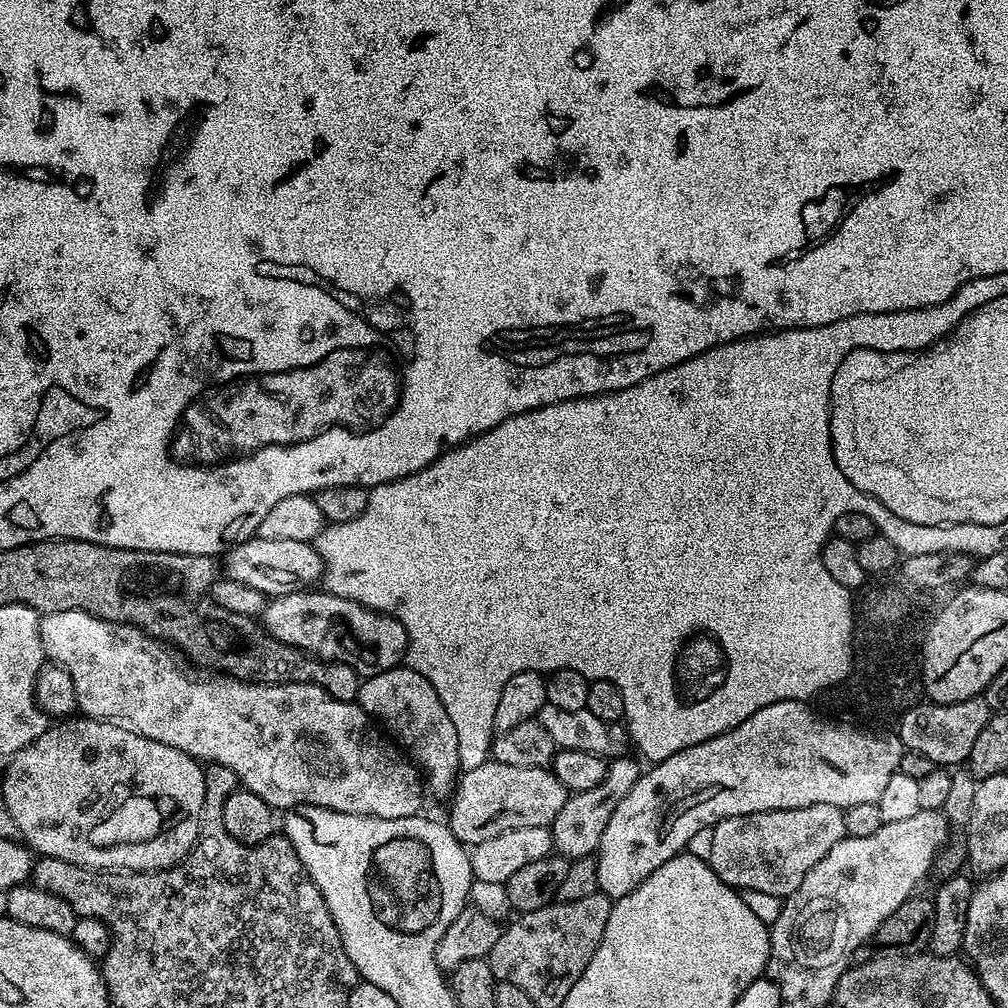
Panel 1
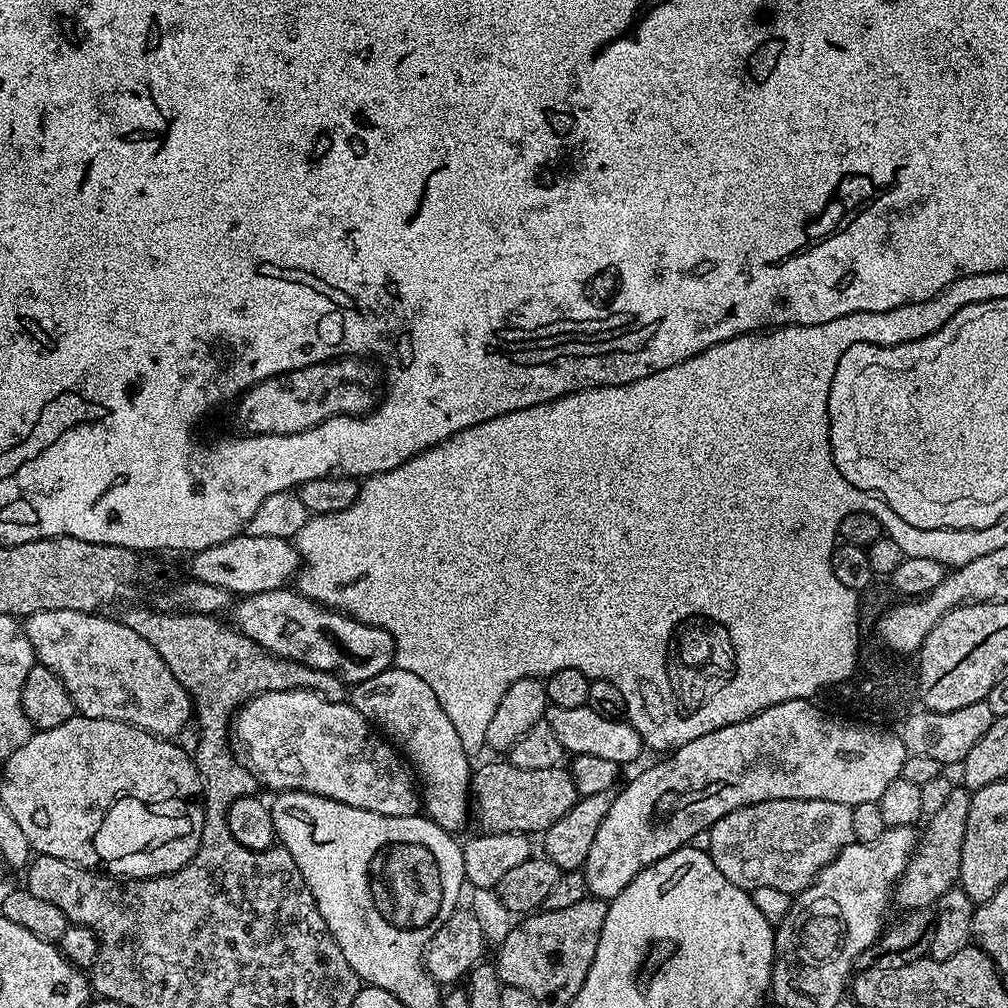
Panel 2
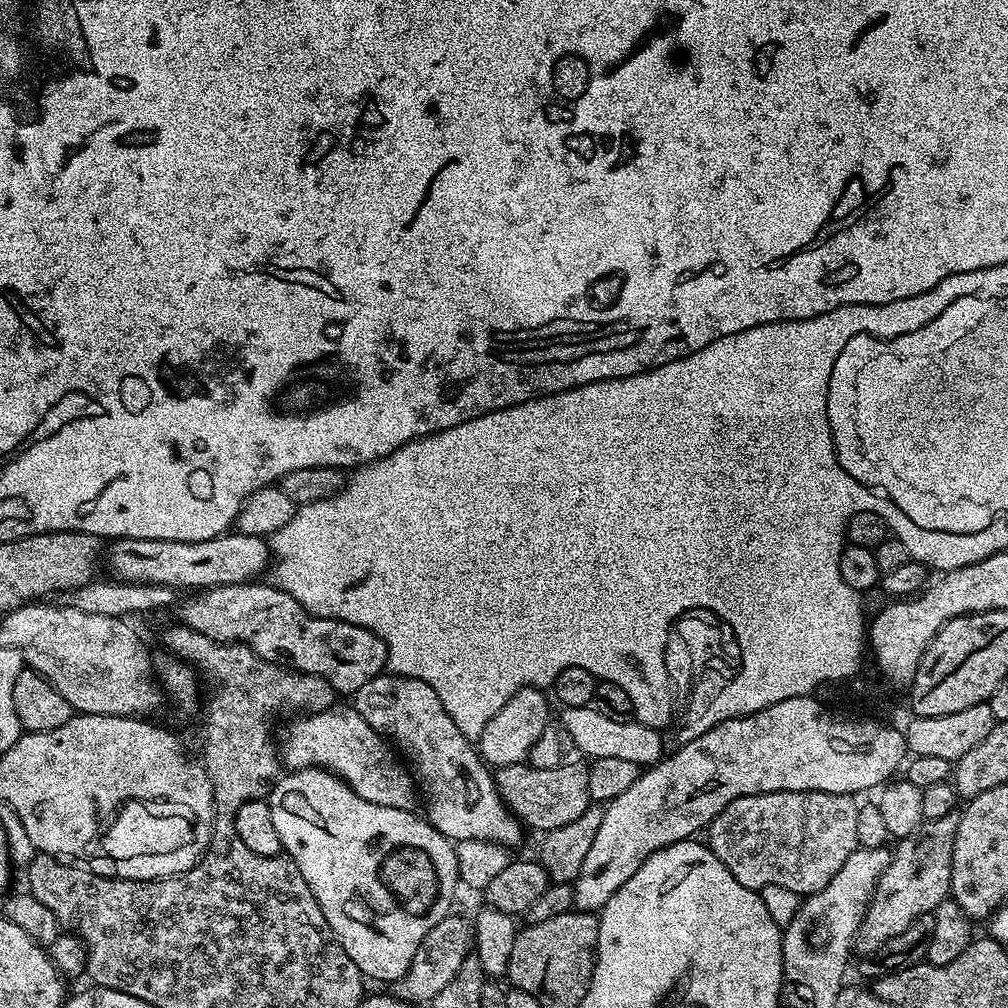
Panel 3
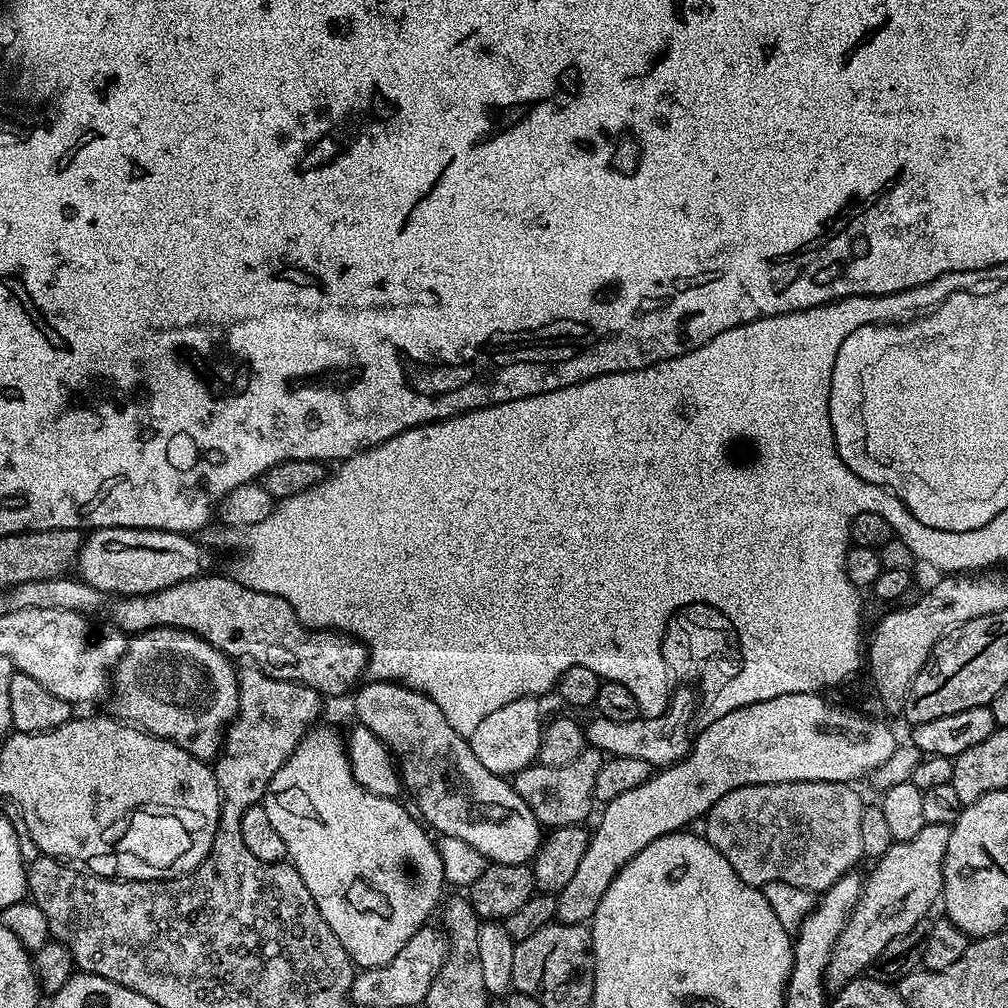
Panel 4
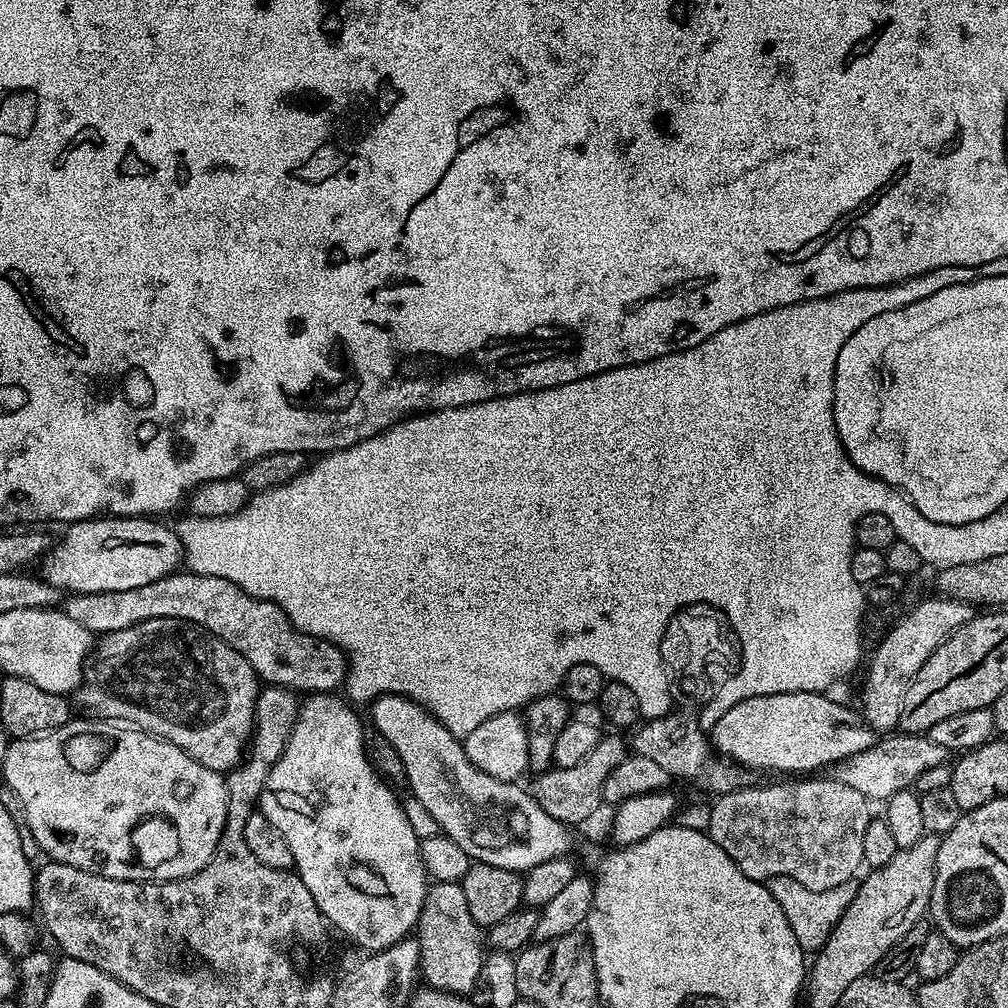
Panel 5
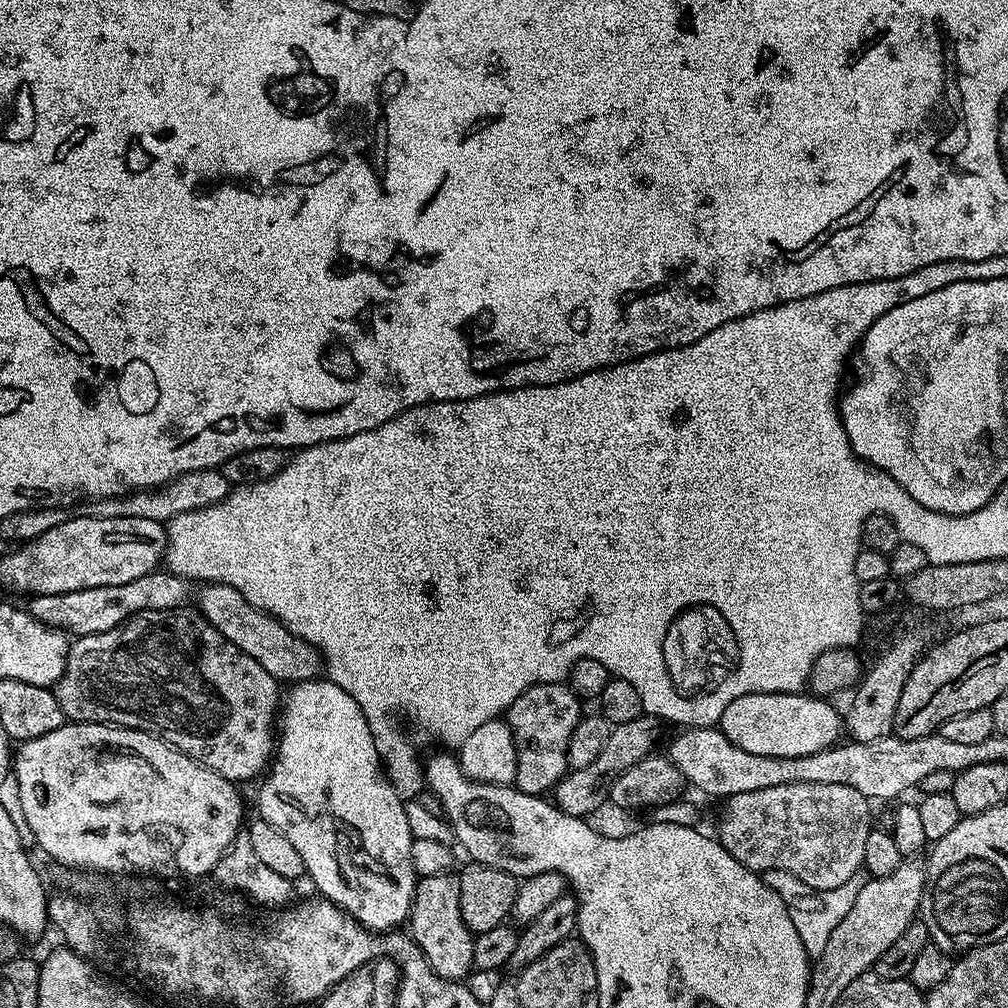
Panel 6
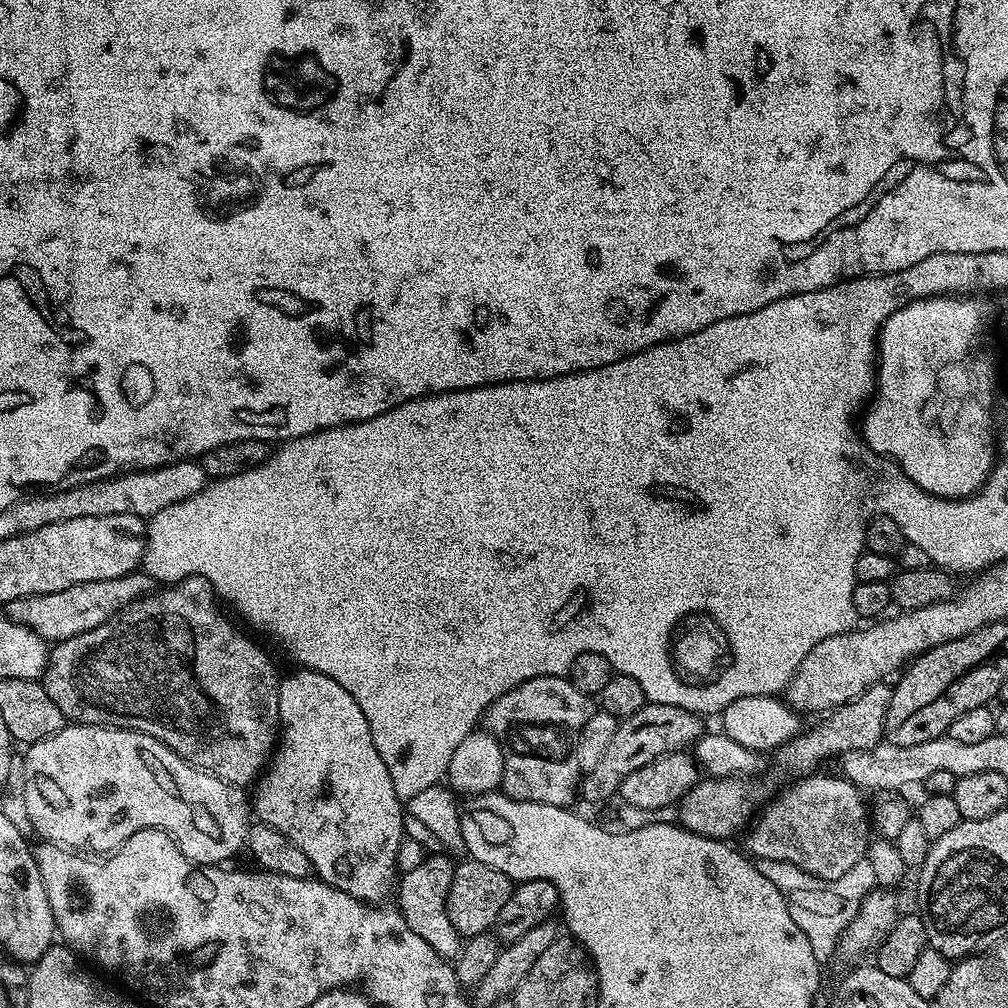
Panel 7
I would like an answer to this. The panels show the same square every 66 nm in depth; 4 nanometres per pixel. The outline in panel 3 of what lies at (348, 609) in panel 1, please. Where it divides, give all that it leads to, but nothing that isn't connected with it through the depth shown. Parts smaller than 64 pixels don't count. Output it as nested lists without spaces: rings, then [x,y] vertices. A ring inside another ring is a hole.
[[[249,582],[247,584],[231,584],[230,586],[218,586],[217,588],[205,588],[193,591],[179,601],[179,623],[186,628],[192,628],[198,634],[206,634],[206,638],[217,640],[219,644],[244,644],[254,654],[258,654],[271,664],[280,664],[283,668],[302,674],[314,674],[318,678],[326,678],[330,686],[341,696],[351,697],[370,678],[381,675],[388,667],[388,651],[382,642],[370,630],[362,626],[354,626],[350,622],[341,620],[327,620],[311,616],[307,610],[290,594],[286,594],[281,588],[265,582]]]

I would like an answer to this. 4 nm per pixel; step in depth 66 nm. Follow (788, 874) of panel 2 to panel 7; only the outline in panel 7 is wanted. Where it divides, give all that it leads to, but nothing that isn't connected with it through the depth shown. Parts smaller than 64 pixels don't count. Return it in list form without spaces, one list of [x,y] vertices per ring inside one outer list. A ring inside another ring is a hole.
[[[820,775],[797,779],[792,782],[796,784],[763,805],[743,837],[749,857],[790,862],[823,880],[842,878],[850,866],[865,859],[870,839],[870,808],[866,800],[864,804],[865,793],[843,775]]]

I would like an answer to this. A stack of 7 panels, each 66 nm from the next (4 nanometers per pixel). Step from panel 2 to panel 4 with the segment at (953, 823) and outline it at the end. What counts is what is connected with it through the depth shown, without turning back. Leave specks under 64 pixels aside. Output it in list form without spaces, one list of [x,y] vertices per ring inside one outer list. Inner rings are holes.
[[[926,824],[914,838],[892,843],[890,850],[882,854],[873,864],[868,880],[863,881],[860,897],[854,910],[848,916],[830,962],[826,966],[824,987],[829,993],[841,992],[852,980],[867,973],[873,962],[906,930],[929,915],[932,907],[937,907],[944,890],[944,859],[946,846],[950,842],[951,827],[946,824]]]

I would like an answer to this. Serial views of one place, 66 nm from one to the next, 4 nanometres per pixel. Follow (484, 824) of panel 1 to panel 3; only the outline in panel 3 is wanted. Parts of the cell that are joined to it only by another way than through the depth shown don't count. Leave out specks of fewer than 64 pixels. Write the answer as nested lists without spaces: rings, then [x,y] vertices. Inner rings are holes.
[[[527,762],[495,769],[498,794],[525,829],[537,828],[537,833],[543,834],[574,822],[589,808],[588,769],[583,763],[572,763],[566,762],[554,770],[538,770]]]

